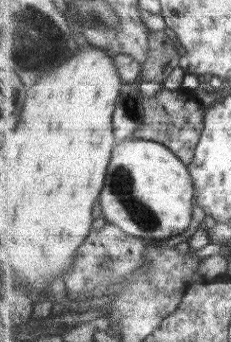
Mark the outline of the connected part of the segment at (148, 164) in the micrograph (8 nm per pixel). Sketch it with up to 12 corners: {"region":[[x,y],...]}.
{"region":[[117,145],[101,207],[137,237],[181,235],[196,184],[172,148]]}

